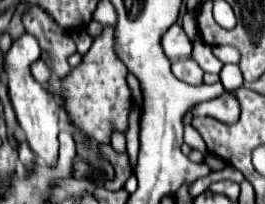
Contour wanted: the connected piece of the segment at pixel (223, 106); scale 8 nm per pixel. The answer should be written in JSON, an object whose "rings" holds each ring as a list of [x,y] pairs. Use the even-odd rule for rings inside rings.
{"rings":[[[221,94],[219,98],[213,98],[213,100],[207,100],[207,102],[201,102],[195,106],[195,116],[211,116],[211,118],[217,118],[219,122],[223,124],[235,124],[237,118],[239,118],[239,106],[237,106],[237,100],[231,96],[231,94]]]}

